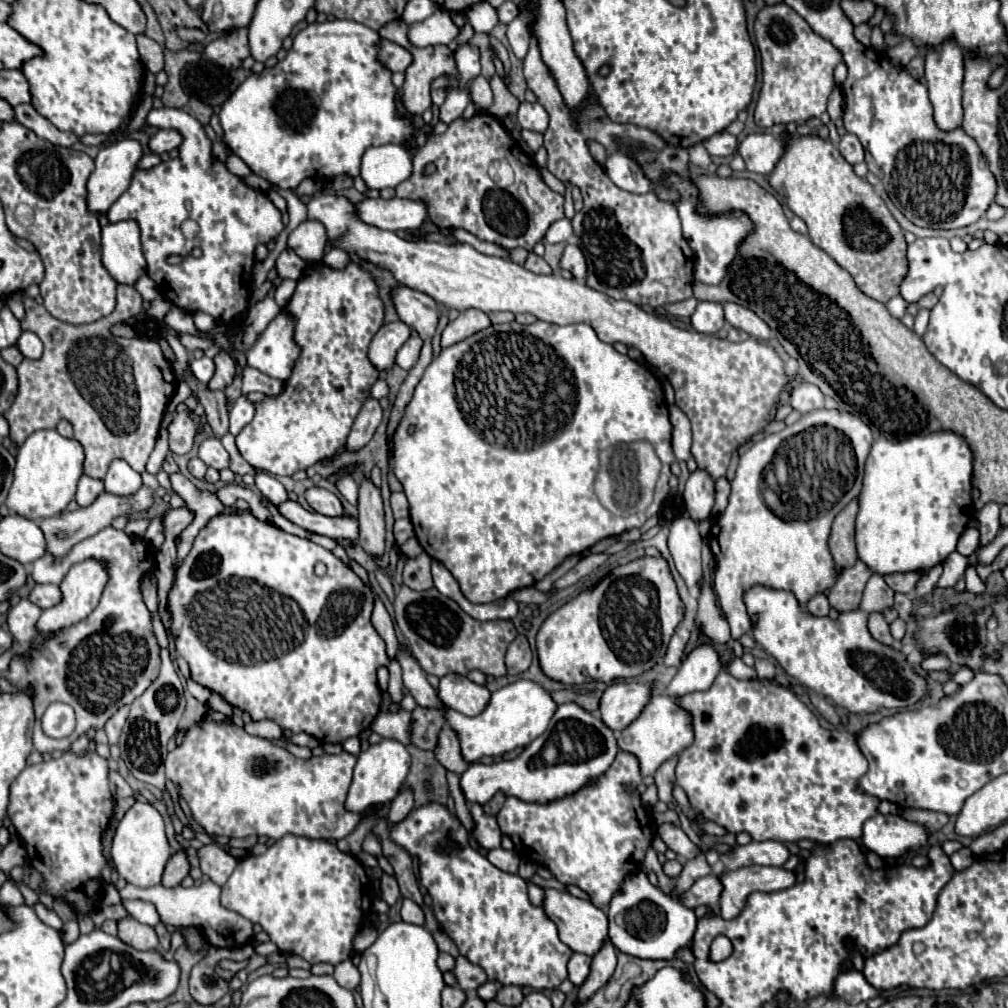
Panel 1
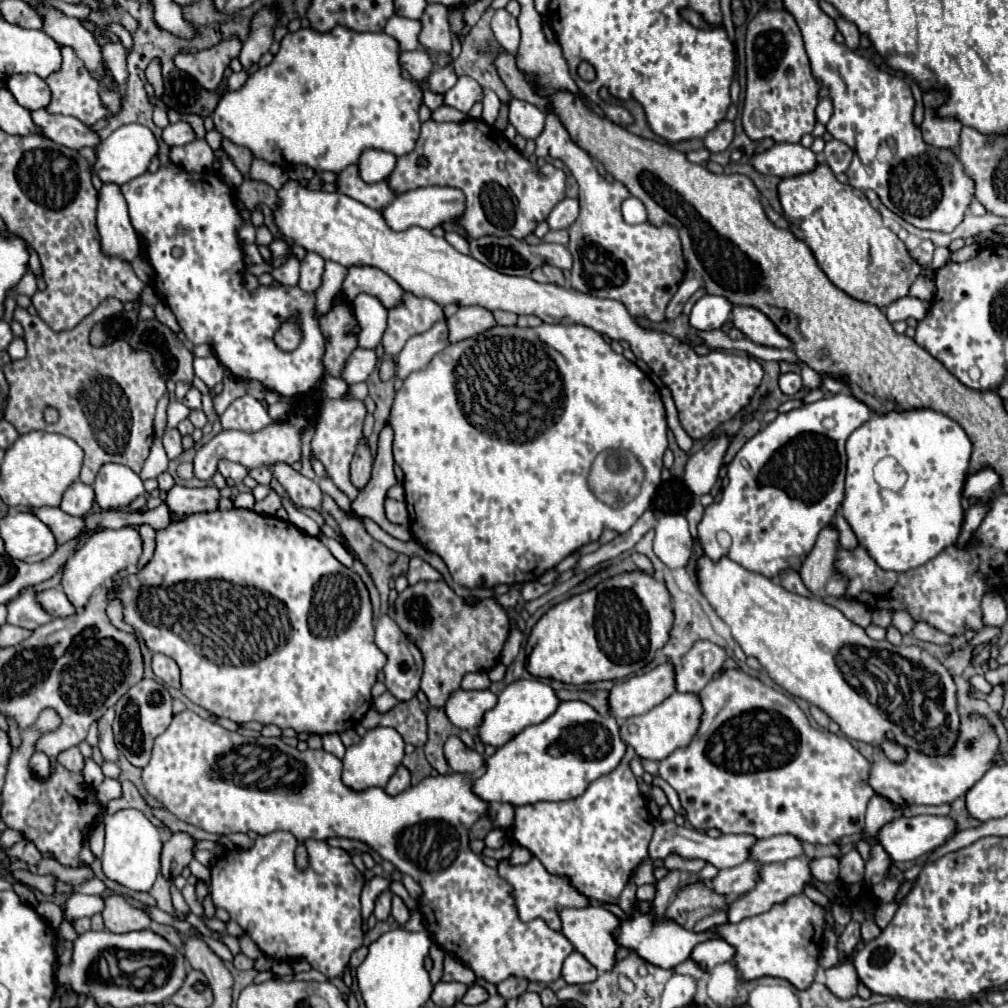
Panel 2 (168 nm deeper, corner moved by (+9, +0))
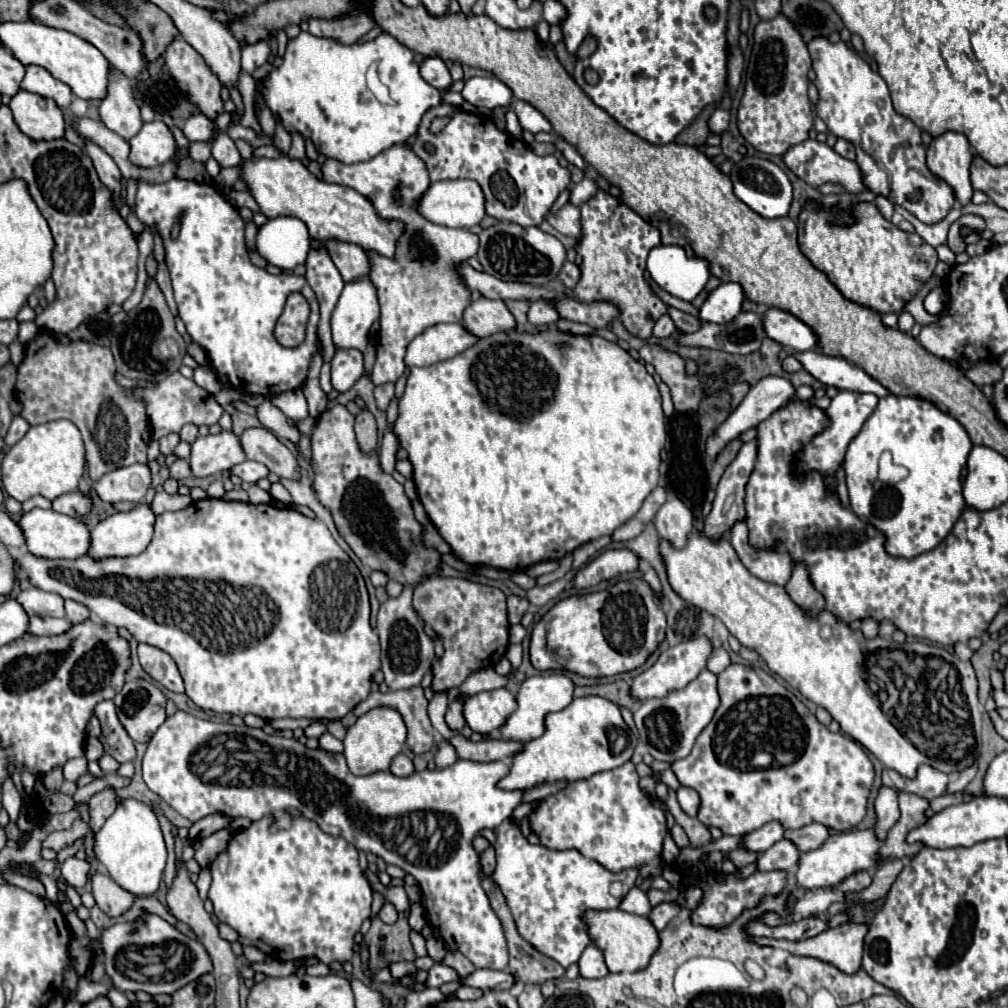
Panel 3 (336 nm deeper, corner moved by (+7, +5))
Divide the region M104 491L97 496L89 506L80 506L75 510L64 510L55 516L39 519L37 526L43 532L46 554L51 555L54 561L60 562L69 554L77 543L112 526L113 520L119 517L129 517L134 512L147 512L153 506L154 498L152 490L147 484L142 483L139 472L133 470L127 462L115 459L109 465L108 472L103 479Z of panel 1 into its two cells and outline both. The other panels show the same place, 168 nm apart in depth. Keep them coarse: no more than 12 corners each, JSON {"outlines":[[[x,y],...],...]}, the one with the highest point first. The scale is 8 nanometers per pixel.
{"outlines":[[[115,459],[103,483],[106,492],[130,496],[142,477],[127,462]],[[142,483],[130,496],[103,491],[89,506],[39,519],[46,554],[60,562],[113,520],[153,506]]]}

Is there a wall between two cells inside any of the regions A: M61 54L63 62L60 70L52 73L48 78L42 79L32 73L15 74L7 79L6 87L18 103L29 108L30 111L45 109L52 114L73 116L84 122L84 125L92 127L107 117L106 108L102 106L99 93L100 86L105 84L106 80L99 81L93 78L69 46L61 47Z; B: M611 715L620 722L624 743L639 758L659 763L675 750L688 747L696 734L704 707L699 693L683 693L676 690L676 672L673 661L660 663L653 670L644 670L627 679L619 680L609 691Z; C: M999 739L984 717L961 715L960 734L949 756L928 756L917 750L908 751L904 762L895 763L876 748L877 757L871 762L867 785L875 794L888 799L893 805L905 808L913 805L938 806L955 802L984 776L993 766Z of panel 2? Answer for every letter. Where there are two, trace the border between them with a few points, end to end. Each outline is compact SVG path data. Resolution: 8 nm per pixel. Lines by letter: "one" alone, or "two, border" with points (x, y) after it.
A: two, border (45, 79), (45, 83), (51, 91), (51, 100), (45, 109)
B: two, border (676, 691), (650, 709), (621, 720)
C: one

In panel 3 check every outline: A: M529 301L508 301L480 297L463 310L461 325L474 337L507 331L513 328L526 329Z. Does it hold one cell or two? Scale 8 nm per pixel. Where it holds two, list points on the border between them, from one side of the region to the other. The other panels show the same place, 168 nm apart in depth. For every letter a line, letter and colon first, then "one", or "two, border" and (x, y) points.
A: two, border (505, 302), (505, 307), (513, 317), (517, 327)

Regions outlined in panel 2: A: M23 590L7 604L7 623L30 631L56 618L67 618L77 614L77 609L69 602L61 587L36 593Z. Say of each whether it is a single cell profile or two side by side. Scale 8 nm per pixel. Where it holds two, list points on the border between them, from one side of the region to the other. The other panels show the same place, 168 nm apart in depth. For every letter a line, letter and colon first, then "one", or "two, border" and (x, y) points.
A: two, border (36, 598), (44, 608), (53, 618)

